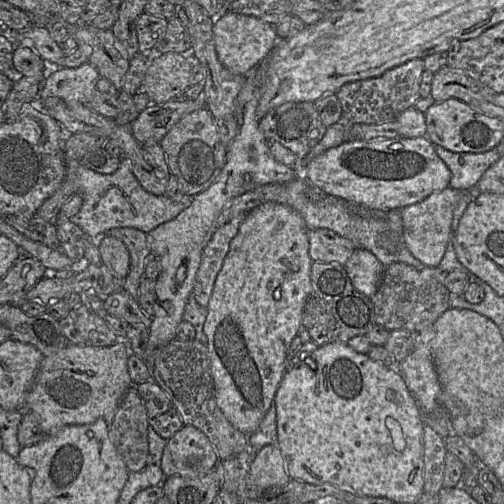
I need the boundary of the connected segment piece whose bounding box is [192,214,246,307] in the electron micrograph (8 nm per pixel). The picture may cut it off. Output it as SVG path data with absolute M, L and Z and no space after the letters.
M240 214L218 228L205 247L192 291L199 305L208 306L217 276L229 252L230 244L238 234L245 218L246 214Z

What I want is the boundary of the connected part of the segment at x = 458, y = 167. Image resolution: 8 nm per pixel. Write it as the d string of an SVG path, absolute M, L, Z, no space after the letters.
M438 144L434 149L451 172L448 187L462 191L471 189L500 157L496 147L480 153L452 152Z

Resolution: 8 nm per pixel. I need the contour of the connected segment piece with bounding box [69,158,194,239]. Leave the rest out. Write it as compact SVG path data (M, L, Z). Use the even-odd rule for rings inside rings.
M121 158L119 168L112 174L100 174L80 165L76 185L83 203L79 212L69 219L95 239L101 239L111 229L123 227L135 228L147 234L160 224L176 218L191 205L194 197L183 195L180 200L173 200L165 195L156 196L147 192L133 174L130 161L126 158Z

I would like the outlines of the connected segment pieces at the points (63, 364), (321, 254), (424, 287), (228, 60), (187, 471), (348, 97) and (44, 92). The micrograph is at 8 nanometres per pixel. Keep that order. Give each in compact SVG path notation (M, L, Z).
M121 342L106 347L68 343L59 352L42 359L33 385L26 396L24 411L33 412L37 416L47 436L65 426L91 424L99 418L103 418L110 429L125 392L133 385L128 373L127 360L126 347Z
M319 228L308 231L309 255L313 262L345 264L358 248L351 240Z
M403 262L390 264L384 269L379 288L371 298L375 323L388 331L407 329L417 333L433 325L442 313L450 309L451 293L446 287L447 274L438 267L417 269Z
M224 12L218 16L213 27L214 44L218 59L230 72L246 77L272 51L279 38L275 26L254 16Z
M185 425L167 440L161 460L161 468L167 478L175 475L198 478L210 472L219 461L217 451L208 437L196 427Z
M415 58L385 71L378 77L344 84L335 93L341 103L343 117L349 125L379 124L395 120L400 113L413 106L420 98L419 87L423 70L423 59Z
M89 62L77 68L54 67L48 71L46 78L39 91L39 98L55 96L63 99L67 105L88 105L96 89L96 83L100 75L97 69Z

